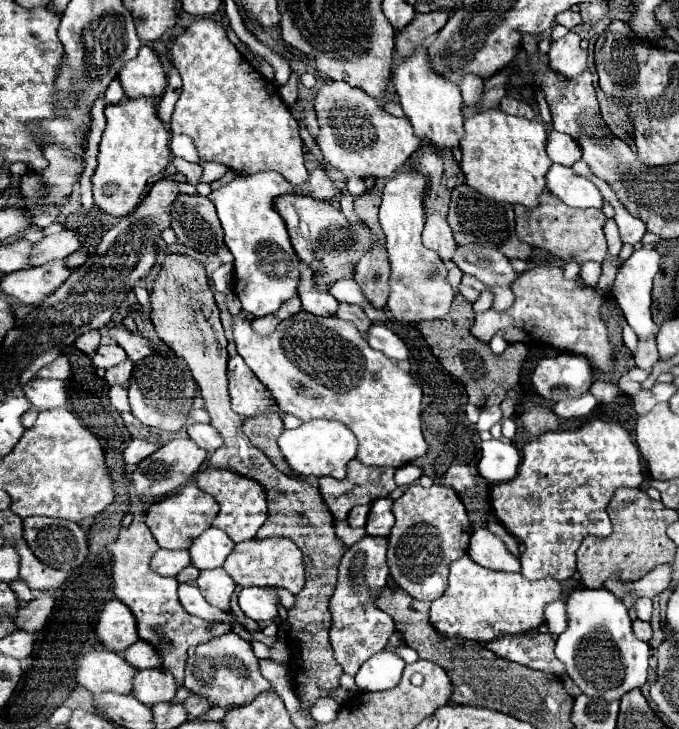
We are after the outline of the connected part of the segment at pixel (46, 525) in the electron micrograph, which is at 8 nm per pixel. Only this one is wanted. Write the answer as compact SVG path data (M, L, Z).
M30 516L24 520L24 540L30 546L30 550L48 566L58 570L74 570L78 568L84 558L88 556L88 542L86 532L80 528L80 524L60 518L48 518L48 516Z

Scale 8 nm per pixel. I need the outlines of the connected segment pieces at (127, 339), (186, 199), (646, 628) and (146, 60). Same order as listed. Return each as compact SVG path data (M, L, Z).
M120 326L120 328L110 328L110 336L126 350L126 354L128 354L128 358L130 358L132 362L142 360L142 358L154 354L154 346L152 346L150 340L146 340L146 338L140 336L140 334L128 332L124 326Z
M180 194L176 198L176 202L172 206L172 230L176 232L176 238L180 244L184 244L190 250L202 252L202 254L214 254L224 246L224 230L220 228L216 208L204 196Z
M634 620L634 634L638 640L648 642L652 638L652 628L650 622L642 622L642 620Z
M142 46L140 54L122 66L118 78L128 98L158 98L168 86L162 62L150 46Z

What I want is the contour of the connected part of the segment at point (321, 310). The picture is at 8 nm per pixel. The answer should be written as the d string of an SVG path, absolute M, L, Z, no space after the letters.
M322 290L300 292L302 308L314 316L334 316L338 310L338 300Z

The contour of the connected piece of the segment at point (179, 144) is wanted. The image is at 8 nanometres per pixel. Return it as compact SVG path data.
M174 134L172 142L170 142L170 148L172 148L172 156L176 156L176 158L184 158L188 162L200 162L200 156L196 154L194 144L188 136Z

